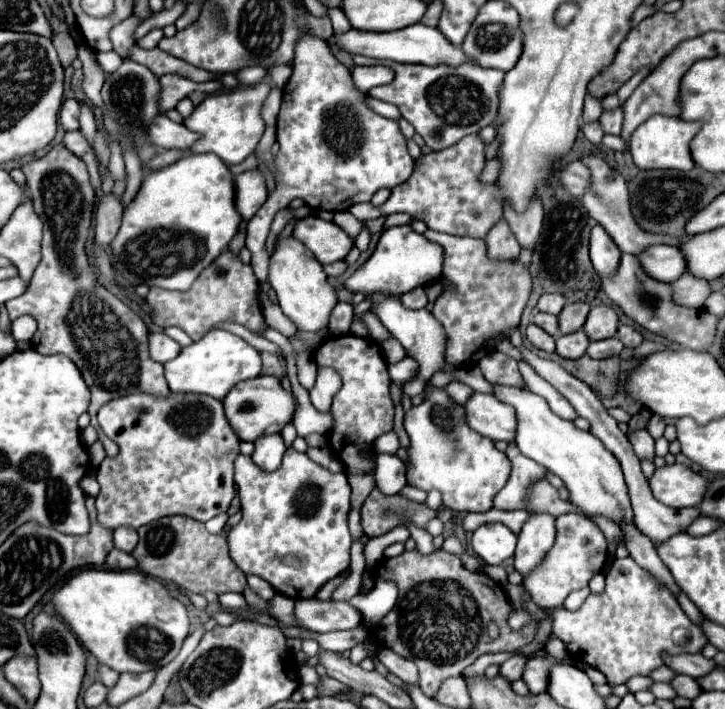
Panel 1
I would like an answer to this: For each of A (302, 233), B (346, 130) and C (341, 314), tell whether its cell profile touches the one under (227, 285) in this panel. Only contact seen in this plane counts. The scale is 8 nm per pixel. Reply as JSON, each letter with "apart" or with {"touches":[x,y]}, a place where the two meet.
{"A":"apart","B":{"touches":[254,273]},"C":"apart"}

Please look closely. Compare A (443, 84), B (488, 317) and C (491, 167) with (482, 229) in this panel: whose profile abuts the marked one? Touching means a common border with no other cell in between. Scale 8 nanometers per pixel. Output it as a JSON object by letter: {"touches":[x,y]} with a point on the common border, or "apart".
{"A":{"touches":[456,143]},"B":{"touches":[455,235]},"C":{"touches":[481,173]}}

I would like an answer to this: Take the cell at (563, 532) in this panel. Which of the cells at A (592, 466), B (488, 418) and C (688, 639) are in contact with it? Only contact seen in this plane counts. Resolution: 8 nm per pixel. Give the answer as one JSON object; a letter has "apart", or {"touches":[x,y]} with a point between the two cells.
{"A":{"touches":[583,514]},"B":"apart","C":{"touches":[539,606]}}

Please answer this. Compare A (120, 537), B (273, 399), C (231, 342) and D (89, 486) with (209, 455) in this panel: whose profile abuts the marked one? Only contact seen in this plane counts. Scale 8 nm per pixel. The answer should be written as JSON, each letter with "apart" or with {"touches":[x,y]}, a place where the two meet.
{"A":{"touches":[126,525]},"B":{"touches":[229,422]},"C":{"touches":[198,393]},"D":{"touches":[97,482]}}

